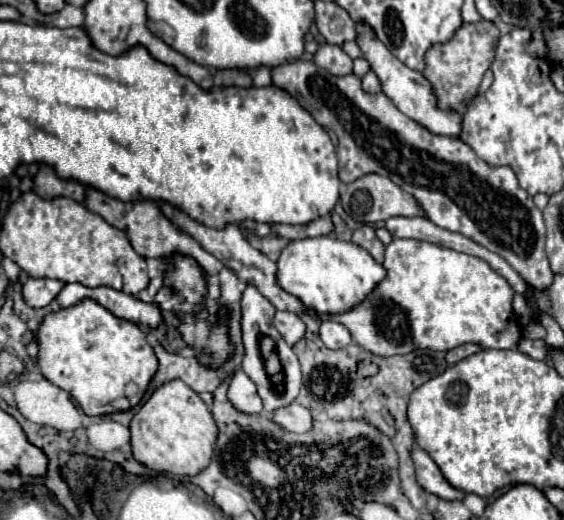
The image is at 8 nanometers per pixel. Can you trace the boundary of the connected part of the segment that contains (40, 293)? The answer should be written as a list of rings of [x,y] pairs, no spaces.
[[[29,277],[23,285],[23,297],[29,307],[35,307],[35,309],[45,307],[59,295],[59,289],[63,289],[63,285],[65,285],[63,281]]]

